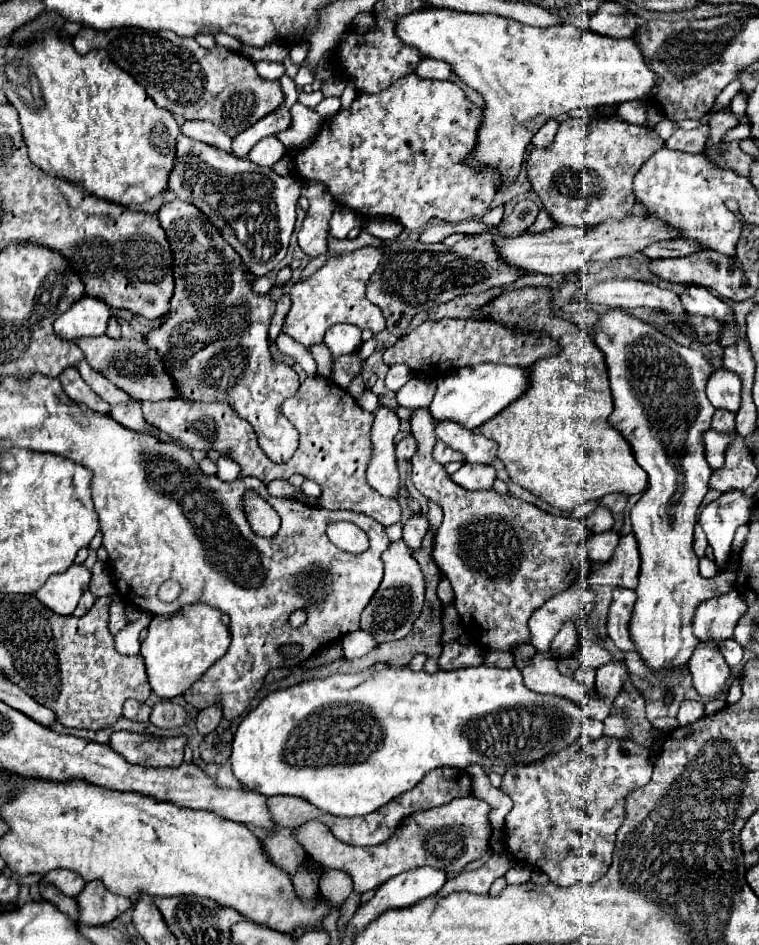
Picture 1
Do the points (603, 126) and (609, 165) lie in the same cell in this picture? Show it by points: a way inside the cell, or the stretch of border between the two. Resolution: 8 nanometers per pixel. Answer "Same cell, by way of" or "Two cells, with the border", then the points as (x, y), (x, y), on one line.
Same cell, by way of (613, 159)

